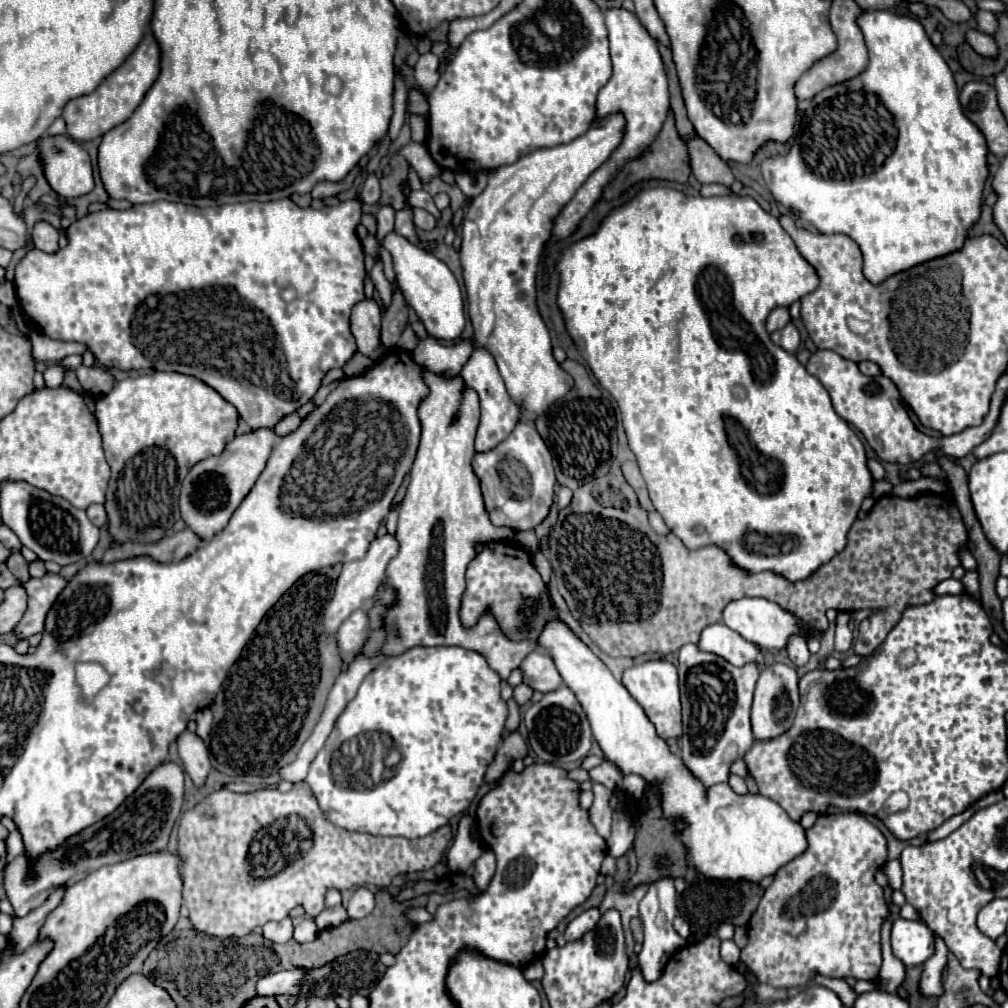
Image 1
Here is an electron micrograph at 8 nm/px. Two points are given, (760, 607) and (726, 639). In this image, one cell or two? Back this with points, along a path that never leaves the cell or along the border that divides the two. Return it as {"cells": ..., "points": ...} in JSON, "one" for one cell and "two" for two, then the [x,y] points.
{"cells":"two","points":[[721,621],[728,628],[734,630],[735,633],[740,634],[744,640],[752,642],[752,644],[755,644],[764,651]]}

